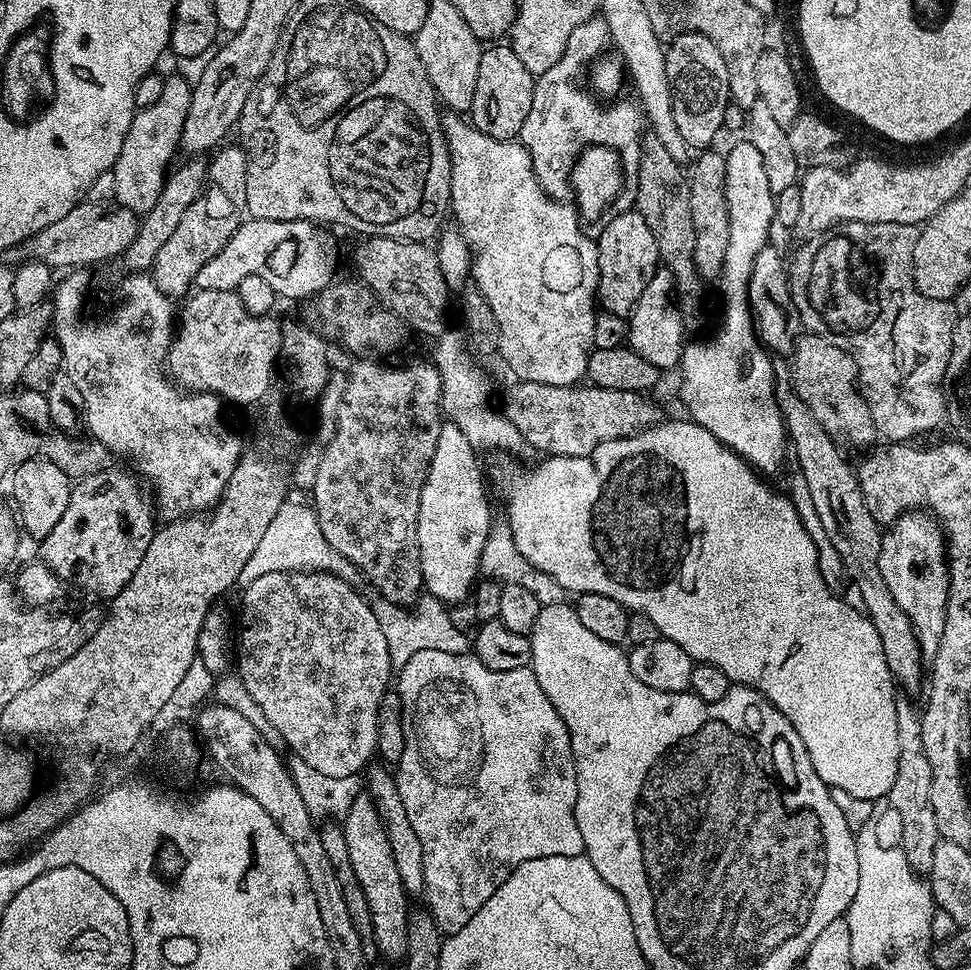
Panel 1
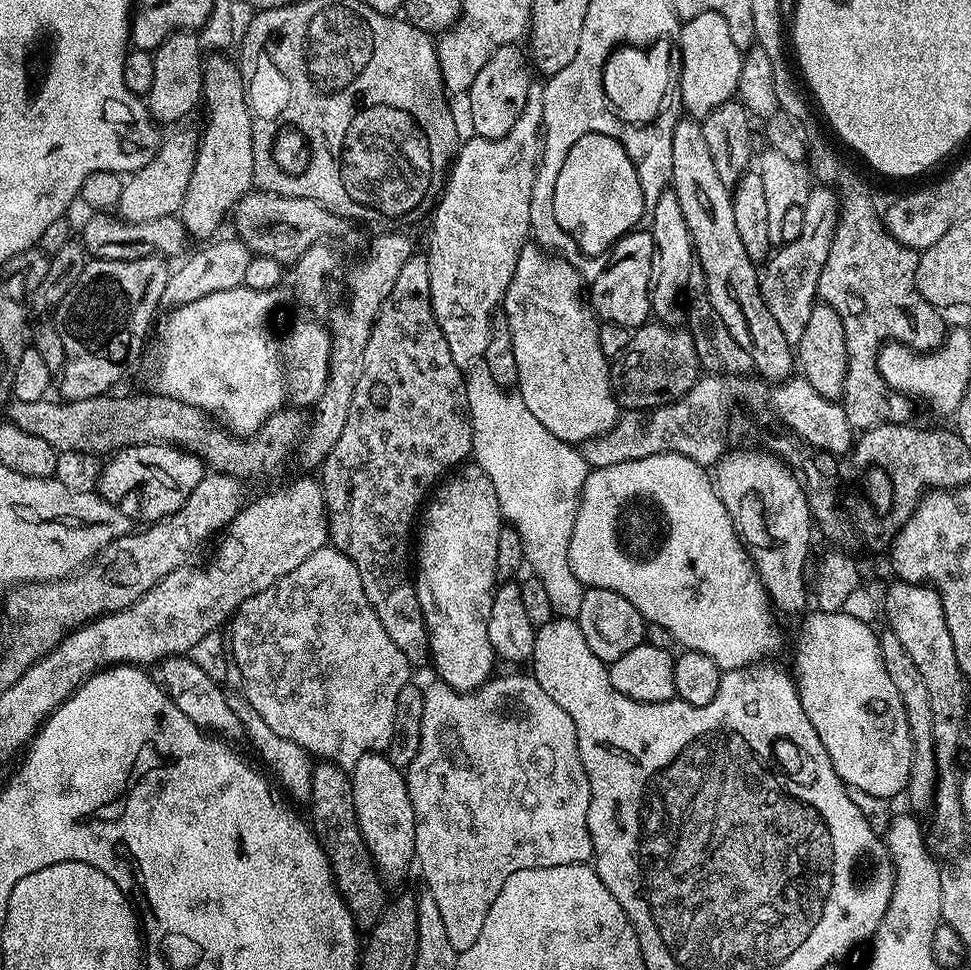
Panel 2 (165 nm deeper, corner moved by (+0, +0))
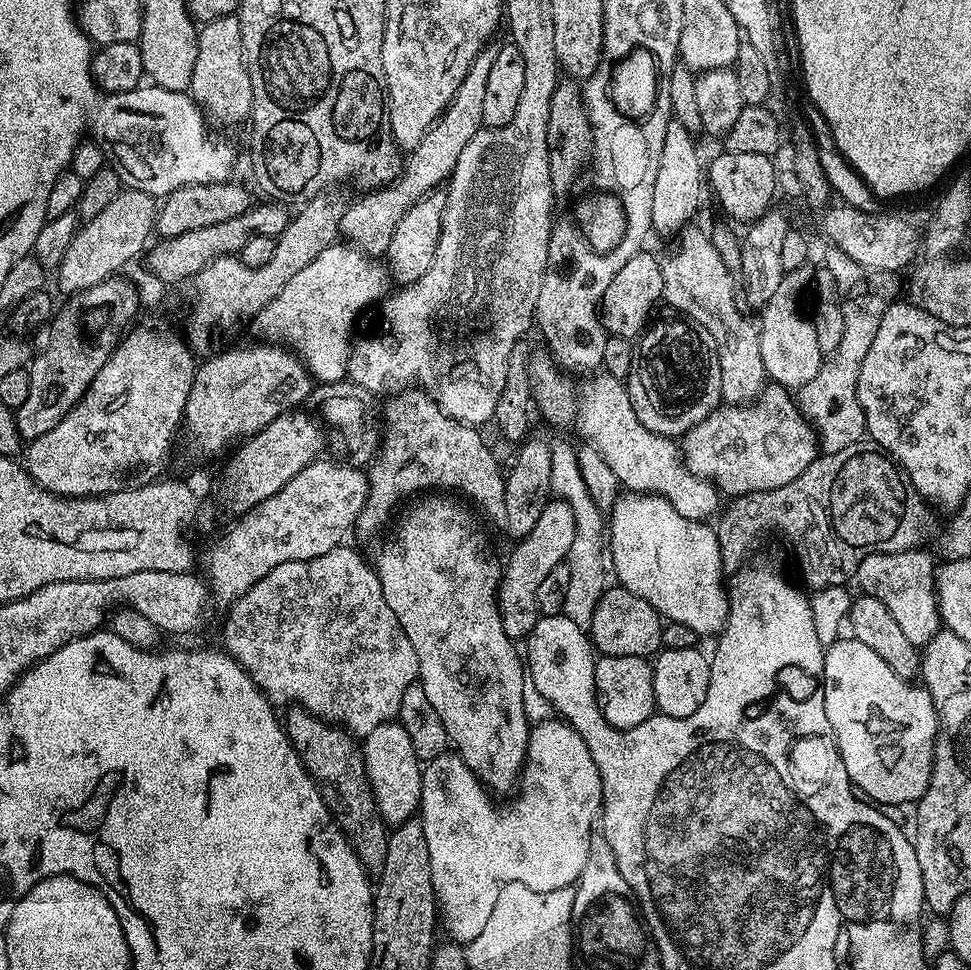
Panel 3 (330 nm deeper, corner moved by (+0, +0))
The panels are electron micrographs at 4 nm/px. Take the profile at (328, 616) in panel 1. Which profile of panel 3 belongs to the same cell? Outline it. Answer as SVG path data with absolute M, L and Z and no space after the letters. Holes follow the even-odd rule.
M339 546L309 561L283 562L271 569L229 607L223 647L247 670L273 705L293 704L305 708L330 724L339 724L353 736L363 738L374 726L397 719L402 694L406 694L406 686L417 683L420 667L410 638L406 638L402 626L398 626L398 618L394 618L394 610L390 610L386 598L382 598L375 567L369 561L367 564L354 549L346 547ZM332 619L348 631L348 656L356 663L353 676L350 661L340 660L336 664L336 632L332 629Z

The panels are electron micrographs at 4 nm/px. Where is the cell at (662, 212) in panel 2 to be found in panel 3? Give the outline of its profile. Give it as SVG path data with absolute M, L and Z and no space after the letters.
M669 122L666 126L666 138L662 142L662 159L658 162L658 175L654 177L654 199L650 201L652 215L652 232L661 232L664 236L675 237L681 228L689 227L693 223L692 215L700 208L700 184L702 188L702 160L696 153L693 133L686 130L686 126Z

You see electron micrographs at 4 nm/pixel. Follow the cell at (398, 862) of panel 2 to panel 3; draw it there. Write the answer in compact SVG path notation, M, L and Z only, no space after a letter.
M399 722L374 726L374 730L362 738L362 747L370 790L385 824L395 826L413 819L420 807L424 773L422 761L414 754L414 746L410 746L410 734L406 734Z

